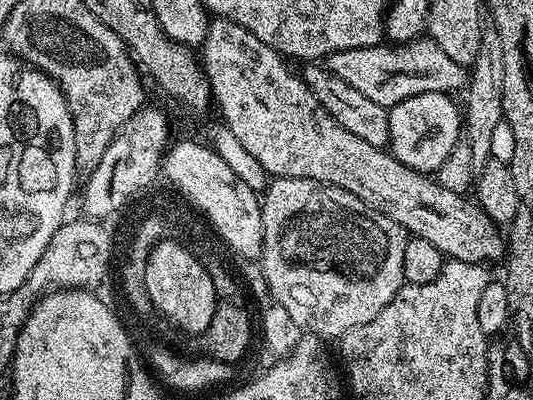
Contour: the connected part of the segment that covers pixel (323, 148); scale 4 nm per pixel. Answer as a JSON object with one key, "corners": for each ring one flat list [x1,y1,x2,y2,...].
{"corners":[[214,18,212,22,210,22,207,37,199,45,199,62,202,69,205,70,205,76,207,77,209,88,213,94,215,111,217,107,218,113,221,114,220,122,227,129,231,129,231,133,235,133,235,138,243,144,243,149,247,149,247,153,251,153,251,157,255,157,255,161,259,161,259,165,263,165,266,176,276,177,278,179,310,179,311,181,319,181,320,183,330,183,339,189,347,189,347,193,355,193,355,197,359,197,359,201,363,201,371,209,383,213,383,217,391,217,391,221,398,223,412,238,431,241,431,245,435,245,435,249,439,249,442,255,448,257,450,260,458,259,464,263,489,265,492,264,492,259,501,261,506,258,507,239,503,234,502,228,494,223,486,211,482,211,480,206,478,206,472,198,466,197,465,195,457,195,449,189,443,189,443,187,437,183,436,178,426,177,422,172,403,165,388,150,375,147,367,141,363,141,363,137,355,137,355,133,343,129,343,125,336,123,327,113,327,109,323,109,323,105,319,105,317,94,305,84,304,78,302,78,298,72,296,75,296,73,288,67,290,64,286,62,281,54,275,49,268,47,263,41,259,41,259,37,255,37,255,33,243,29,243,25,239,25,230,19]]}

